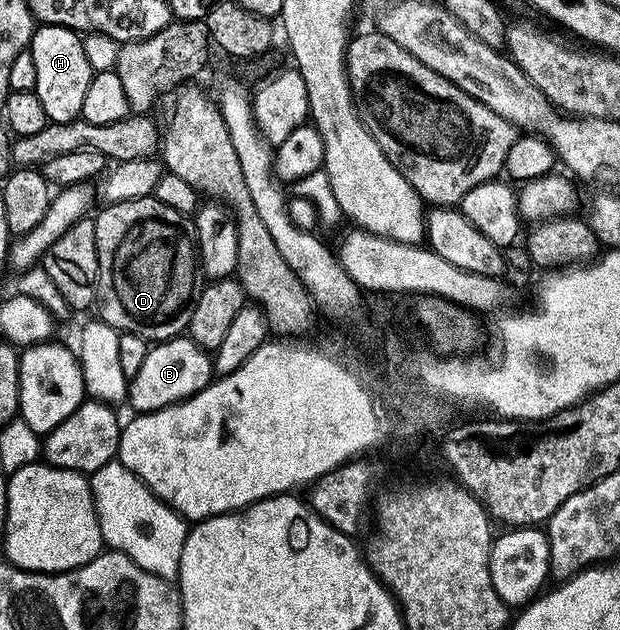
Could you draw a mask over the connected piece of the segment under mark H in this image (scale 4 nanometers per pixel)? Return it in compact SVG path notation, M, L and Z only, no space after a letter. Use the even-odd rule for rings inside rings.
M54 24L41 26L33 33L31 51L39 78L36 94L39 102L43 102L43 110L47 110L49 122L73 124L81 119L83 102L87 99L87 90L91 90L95 75L84 52L82 37L71 28L60 28Z

